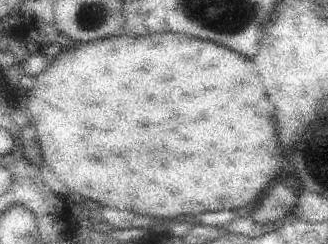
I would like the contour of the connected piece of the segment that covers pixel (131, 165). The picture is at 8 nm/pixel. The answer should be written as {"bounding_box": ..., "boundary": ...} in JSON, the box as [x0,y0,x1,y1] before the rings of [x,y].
{"bounding_box":[22,32,288,220],"boundary":[[[158,32],[148,36],[124,34],[124,36],[94,40],[88,44],[78,44],[70,50],[64,48],[48,64],[48,68],[34,78],[34,86],[26,92],[26,102],[22,104],[22,108],[26,110],[28,120],[36,130],[44,166],[48,166],[56,174],[56,178],[62,184],[66,184],[66,188],[80,194],[82,198],[90,196],[92,202],[100,204],[100,208],[118,208],[122,212],[134,212],[156,220],[172,220],[184,214],[200,216],[206,210],[216,210],[216,212],[232,210],[244,214],[250,208],[258,206],[260,198],[268,194],[270,182],[278,176],[280,170],[286,170],[288,166],[272,126],[272,106],[268,104],[266,92],[262,90],[256,78],[254,64],[226,46],[200,38],[190,38],[176,32]]]}

